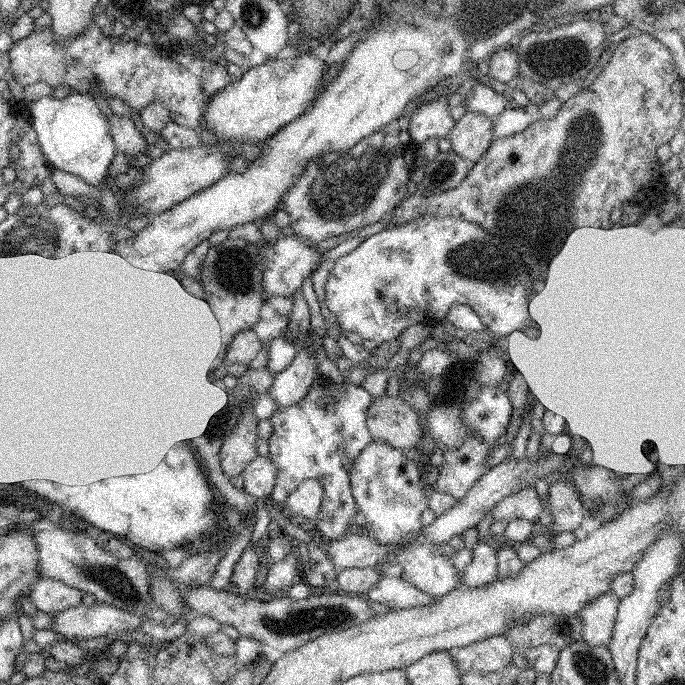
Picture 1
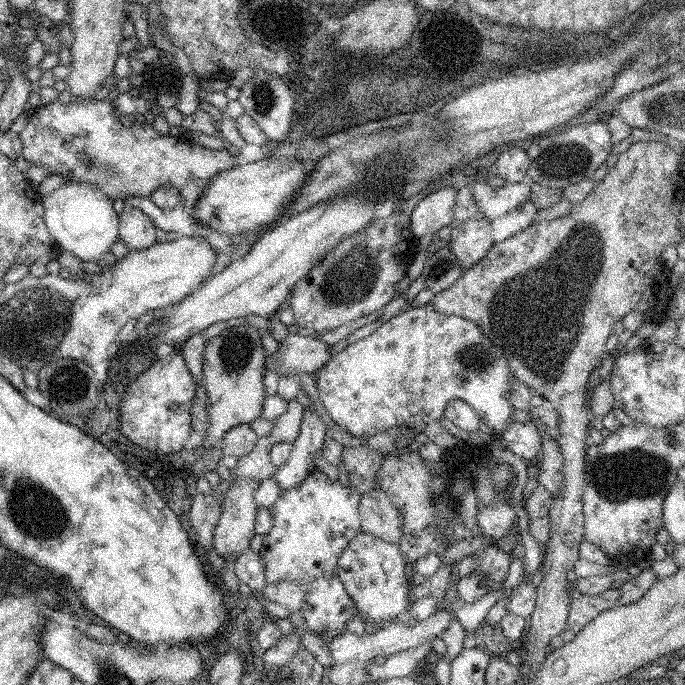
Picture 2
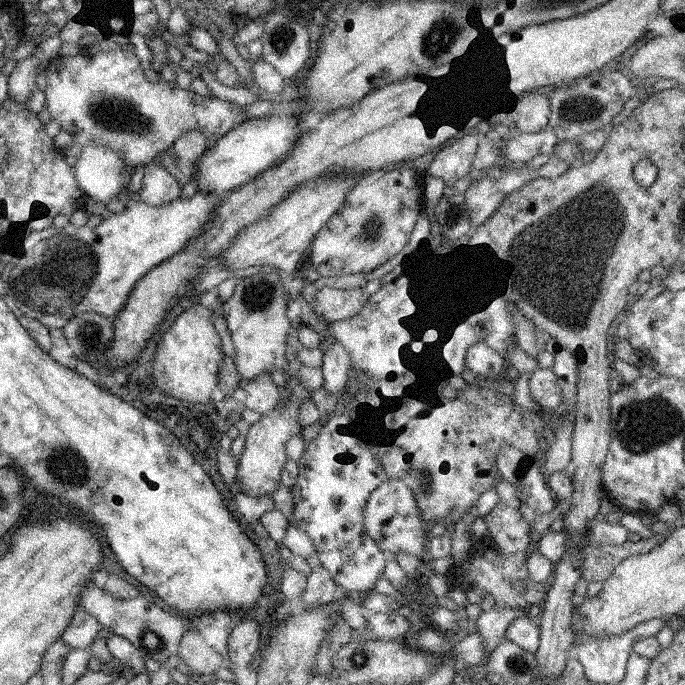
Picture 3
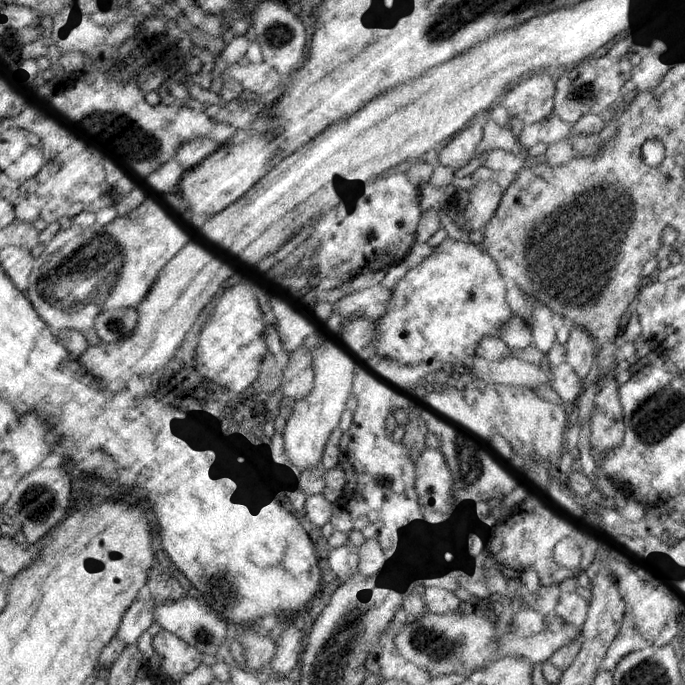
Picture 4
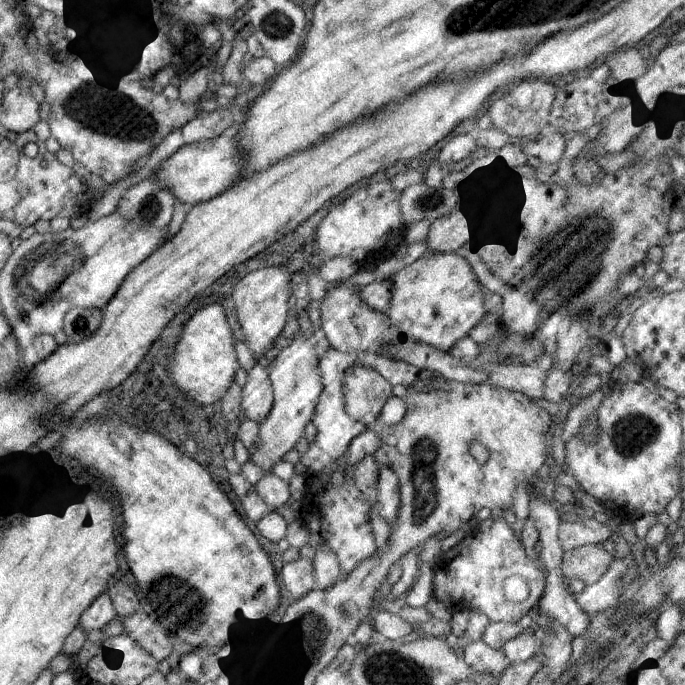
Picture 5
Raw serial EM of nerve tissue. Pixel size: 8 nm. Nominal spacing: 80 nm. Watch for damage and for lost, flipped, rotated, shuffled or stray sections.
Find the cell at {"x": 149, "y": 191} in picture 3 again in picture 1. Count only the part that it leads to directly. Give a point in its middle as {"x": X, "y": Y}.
{"x": 127, "y": 139}

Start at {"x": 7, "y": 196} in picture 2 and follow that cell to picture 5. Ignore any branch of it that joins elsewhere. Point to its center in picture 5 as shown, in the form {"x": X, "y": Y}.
{"x": 43, "y": 189}

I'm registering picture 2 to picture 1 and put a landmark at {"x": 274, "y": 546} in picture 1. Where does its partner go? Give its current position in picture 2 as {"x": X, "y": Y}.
{"x": 262, "y": 636}

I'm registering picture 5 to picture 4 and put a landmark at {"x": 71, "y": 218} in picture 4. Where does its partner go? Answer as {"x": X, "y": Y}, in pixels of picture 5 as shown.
{"x": 46, "y": 219}

